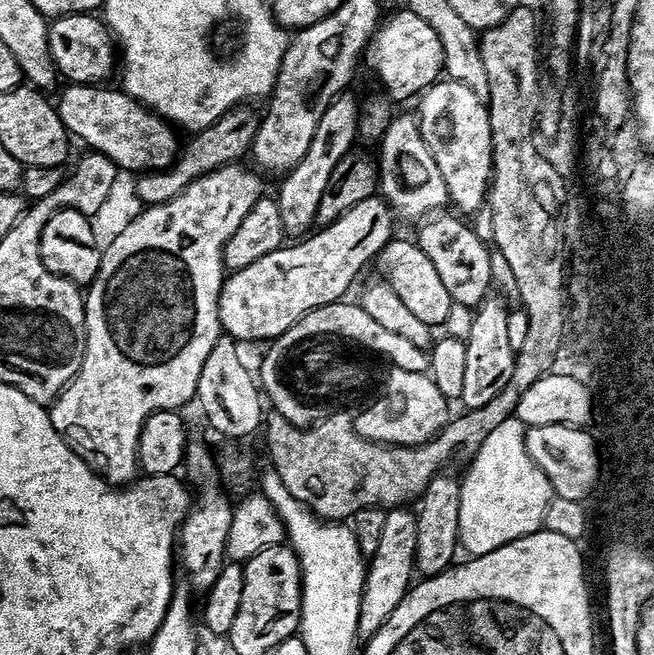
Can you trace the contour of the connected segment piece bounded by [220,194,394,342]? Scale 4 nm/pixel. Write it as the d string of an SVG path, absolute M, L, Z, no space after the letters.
M375 194L351 206L334 223L313 231L307 238L285 243L278 250L258 258L258 262L250 262L250 266L231 273L220 291L221 329L237 342L271 342L286 330L290 330L290 326L294 326L294 322L302 319L310 310L343 301L347 297L344 295L347 294L348 287L355 282L356 275L371 260L373 263L389 240L393 239L392 220L394 221L394 212L387 199L383 195Z

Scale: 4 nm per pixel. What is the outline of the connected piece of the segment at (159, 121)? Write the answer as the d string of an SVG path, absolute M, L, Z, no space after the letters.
M69 83L68 88L61 87L59 89L60 92L60 100L58 99L58 111L60 113L60 117L62 118L62 122L64 123L64 127L68 129L69 133L73 137L76 136L81 140L84 144L89 144L87 147L94 152L100 152L102 155L107 156L109 159L112 159L113 162L117 165L120 170L127 170L133 174L143 174L145 172L158 172L163 169L168 168L170 165L174 163L177 156L180 155L180 149L182 147L182 140L180 141L178 137L176 137L177 129L173 127L169 121L165 120L164 117L157 114L153 109L146 107L144 104L139 104L134 97L129 96L127 92L121 90L119 87L116 88L104 88L108 86L101 86L100 84L74 84Z

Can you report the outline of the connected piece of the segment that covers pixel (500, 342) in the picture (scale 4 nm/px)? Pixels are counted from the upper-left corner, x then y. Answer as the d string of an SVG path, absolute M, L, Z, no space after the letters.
M489 294L475 309L466 341L466 382L462 382L462 400L465 405L477 406L494 398L510 381L516 353L510 346L506 322L509 305L499 295Z

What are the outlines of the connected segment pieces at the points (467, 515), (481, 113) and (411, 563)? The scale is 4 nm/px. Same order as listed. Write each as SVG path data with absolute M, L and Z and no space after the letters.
M516 415L508 416L482 442L482 446L471 457L472 465L468 473L462 476L460 486L460 509L458 510L458 526L460 527L459 543L468 551L469 557L481 556L490 550L498 550L506 542L514 542L531 532L541 531L548 503L554 497L546 474L530 458L524 445L526 426Z
M449 78L425 88L419 100L420 133L430 146L430 154L434 154L434 162L438 162L438 170L442 170L449 201L456 203L461 213L483 209L492 179L492 131L487 103L480 101L469 86Z
M408 506L387 509L378 550L374 550L374 554L367 561L364 573L364 593L356 627L361 637L374 635L384 625L386 618L394 614L394 606L398 606L398 602L402 602L402 598L407 594L414 580L417 546L418 526L415 511Z

